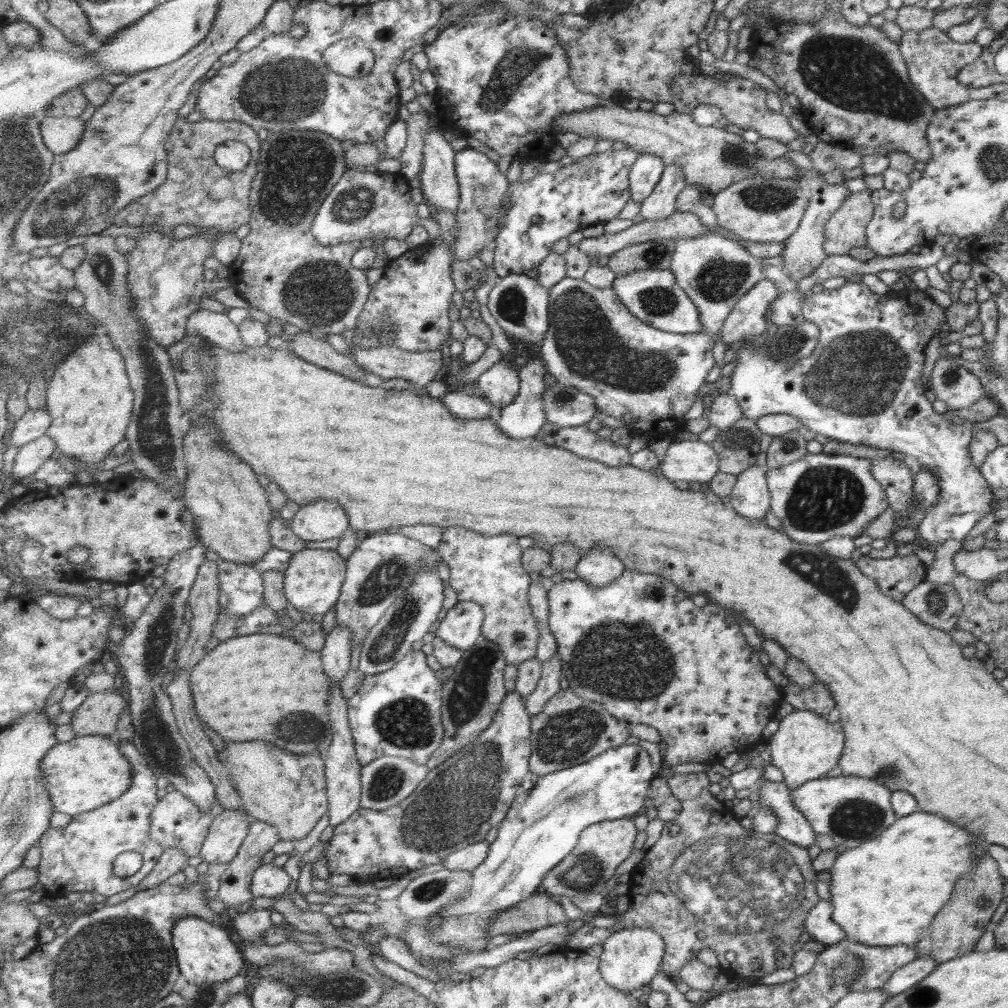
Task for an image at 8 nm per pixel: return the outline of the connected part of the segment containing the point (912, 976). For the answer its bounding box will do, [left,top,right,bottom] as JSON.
[882,956,938,998]

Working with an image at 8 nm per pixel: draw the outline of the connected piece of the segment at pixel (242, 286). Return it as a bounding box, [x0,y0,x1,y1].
[230,129,373,338]

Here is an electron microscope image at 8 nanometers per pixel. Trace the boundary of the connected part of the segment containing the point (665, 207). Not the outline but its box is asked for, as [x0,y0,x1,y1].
[642,164,688,221]

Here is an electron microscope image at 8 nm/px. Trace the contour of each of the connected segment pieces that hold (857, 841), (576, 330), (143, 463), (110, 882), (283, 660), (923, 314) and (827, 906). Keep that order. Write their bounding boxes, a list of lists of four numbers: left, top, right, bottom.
[[789,776,897,849],[540,277,717,440],[77,235,188,499],[38,740,166,898],[192,633,333,756],[729,281,995,549],[804,899,847,945]]

